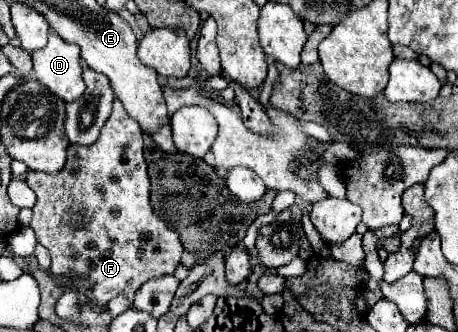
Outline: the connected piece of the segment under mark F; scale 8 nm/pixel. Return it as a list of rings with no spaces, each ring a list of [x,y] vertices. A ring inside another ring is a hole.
[[[114,100],[112,116],[110,116],[108,122],[104,124],[104,130],[100,132],[100,138],[98,138],[98,142],[96,142],[94,146],[90,146],[90,148],[86,148],[86,146],[68,146],[66,164],[64,164],[64,168],[62,168],[60,172],[56,172],[56,174],[46,174],[46,172],[34,172],[34,170],[30,170],[26,176],[28,176],[26,184],[28,184],[28,186],[36,192],[36,196],[38,196],[38,200],[36,200],[34,208],[32,208],[34,216],[32,216],[30,226],[32,226],[34,232],[38,234],[38,242],[40,242],[42,246],[46,246],[46,248],[50,250],[50,254],[52,254],[52,268],[50,268],[52,276],[56,276],[56,278],[64,278],[64,276],[66,276],[66,278],[82,278],[82,280],[86,280],[86,282],[90,284],[90,288],[92,288],[92,294],[94,294],[96,302],[98,302],[100,306],[106,306],[106,304],[108,304],[114,296],[118,296],[118,294],[128,296],[128,300],[132,302],[132,300],[134,300],[134,292],[136,292],[144,282],[148,282],[150,278],[174,274],[176,266],[180,264],[182,244],[180,244],[180,240],[178,240],[178,234],[176,234],[174,230],[170,230],[170,228],[164,224],[164,220],[160,220],[160,218],[152,212],[152,206],[150,206],[150,178],[148,178],[148,172],[146,172],[144,154],[142,154],[142,128],[136,124],[134,118],[128,116],[128,112],[124,110],[124,106],[122,106],[118,100]]]

